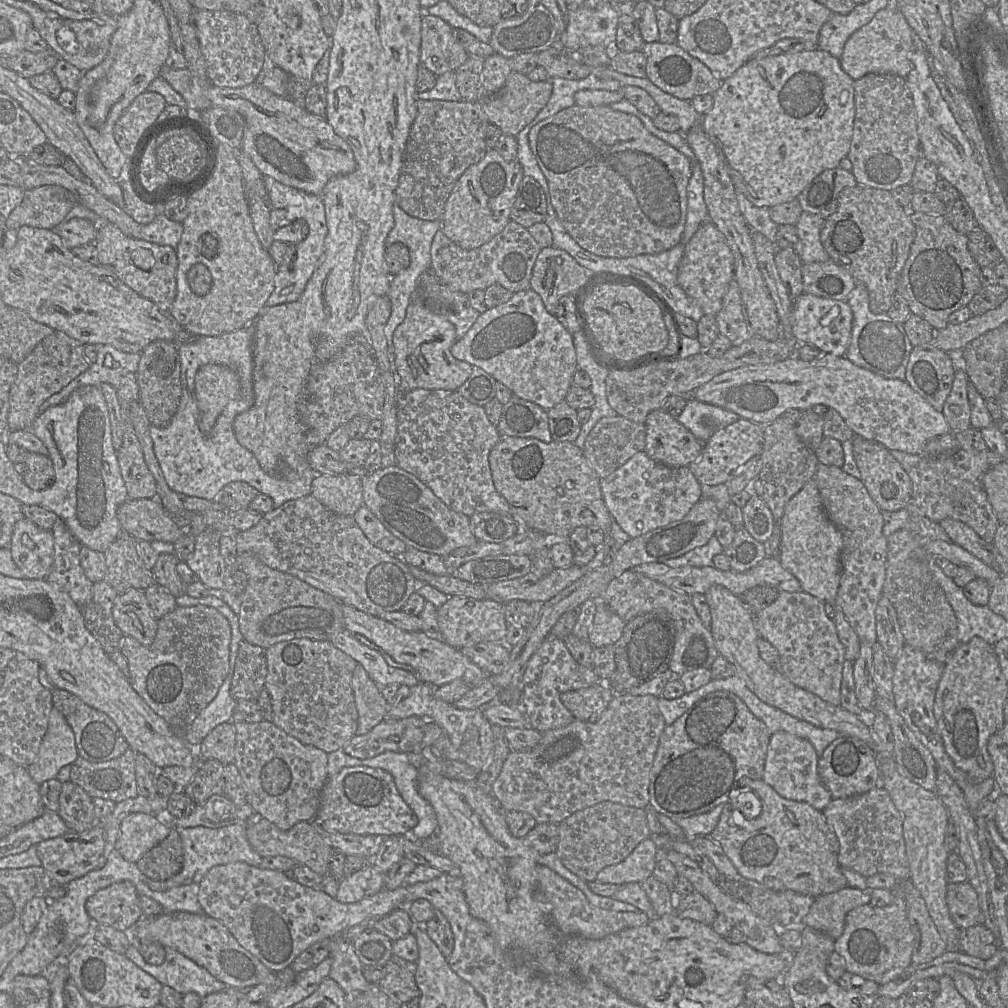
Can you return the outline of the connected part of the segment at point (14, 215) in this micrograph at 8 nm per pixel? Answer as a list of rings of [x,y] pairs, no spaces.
[[[44,185],[25,190],[21,203],[5,220],[3,247],[11,249],[15,246],[22,226],[54,230],[64,222],[75,204],[71,193],[61,186]]]

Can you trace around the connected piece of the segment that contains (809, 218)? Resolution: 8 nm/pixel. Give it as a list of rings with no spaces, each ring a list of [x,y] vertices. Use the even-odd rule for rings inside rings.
[[[803,211],[795,225],[798,242],[794,250],[803,264],[831,261],[820,240],[820,231],[824,221],[825,219],[817,214]]]

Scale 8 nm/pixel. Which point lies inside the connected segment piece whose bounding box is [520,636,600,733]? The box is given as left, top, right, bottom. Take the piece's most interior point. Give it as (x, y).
(552, 670)

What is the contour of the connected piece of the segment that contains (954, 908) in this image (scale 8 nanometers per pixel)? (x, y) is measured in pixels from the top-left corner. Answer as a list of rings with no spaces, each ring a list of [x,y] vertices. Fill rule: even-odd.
[[[968,881],[948,884],[946,902],[950,915],[959,929],[984,925],[978,895]]]

